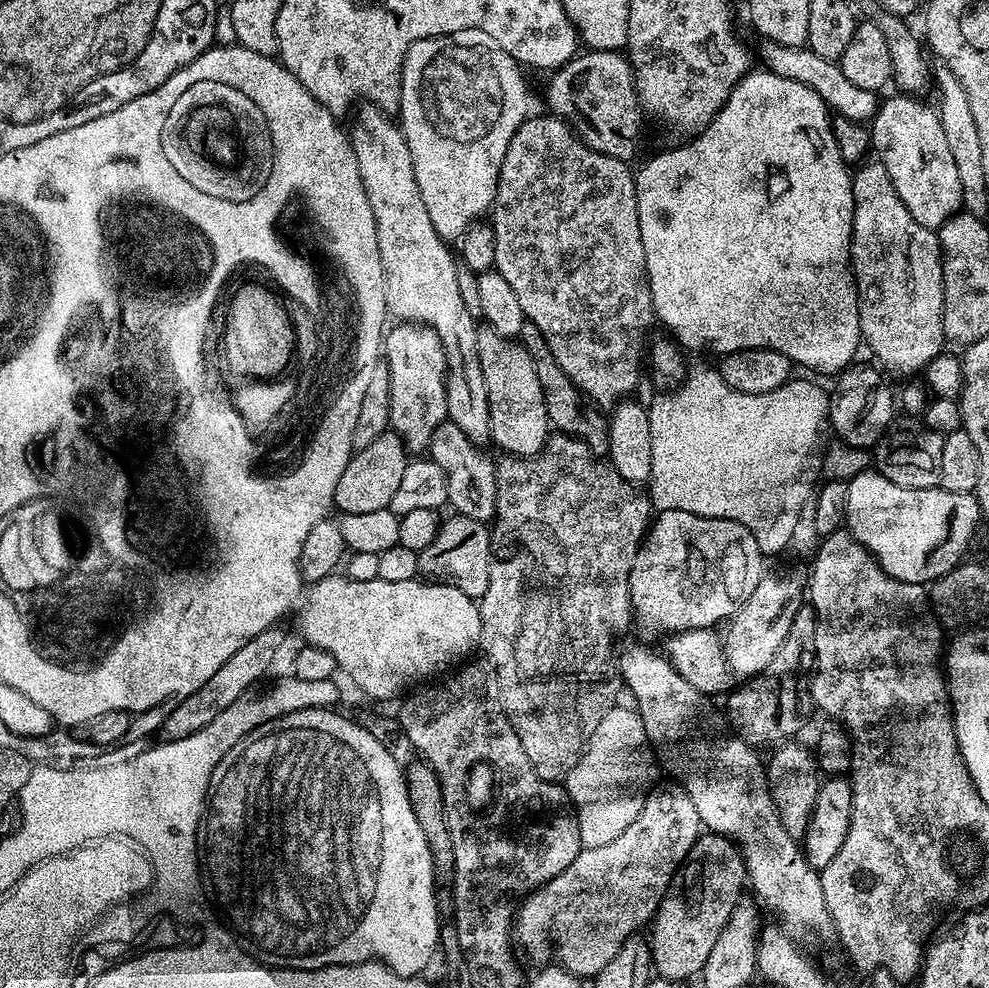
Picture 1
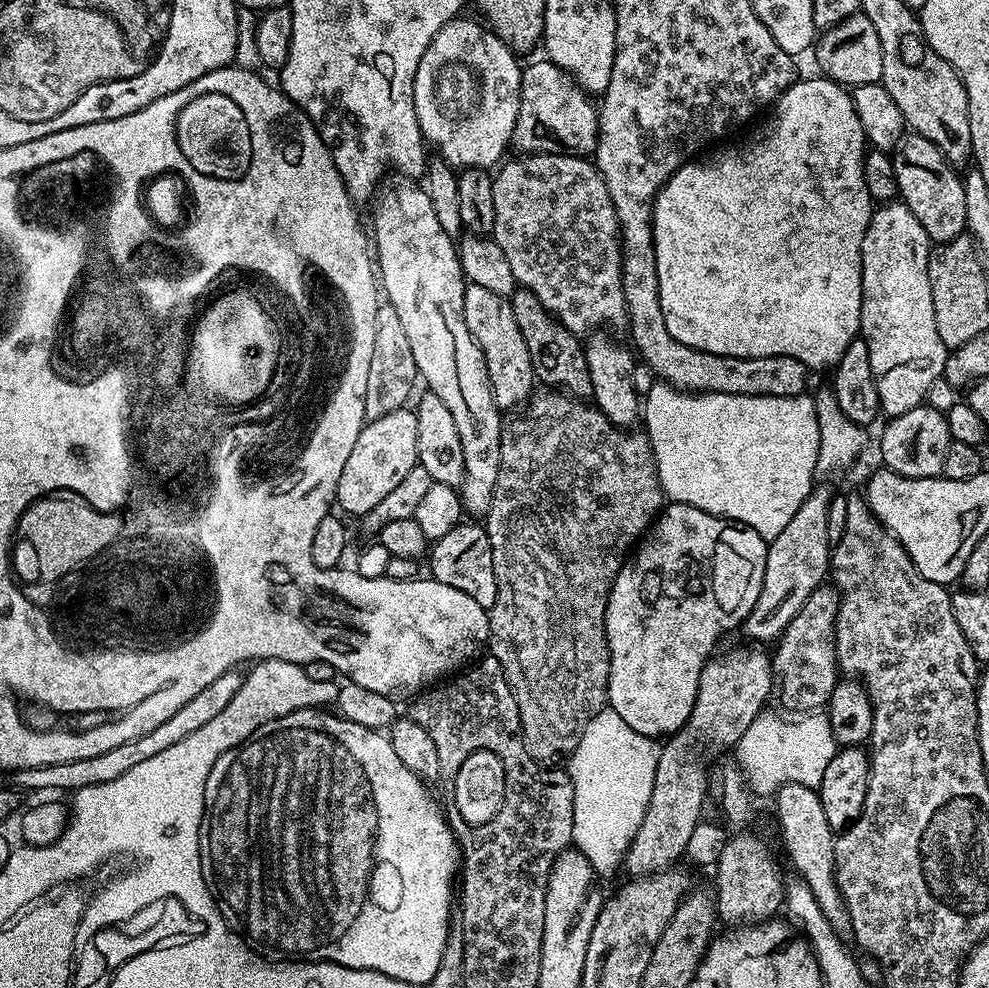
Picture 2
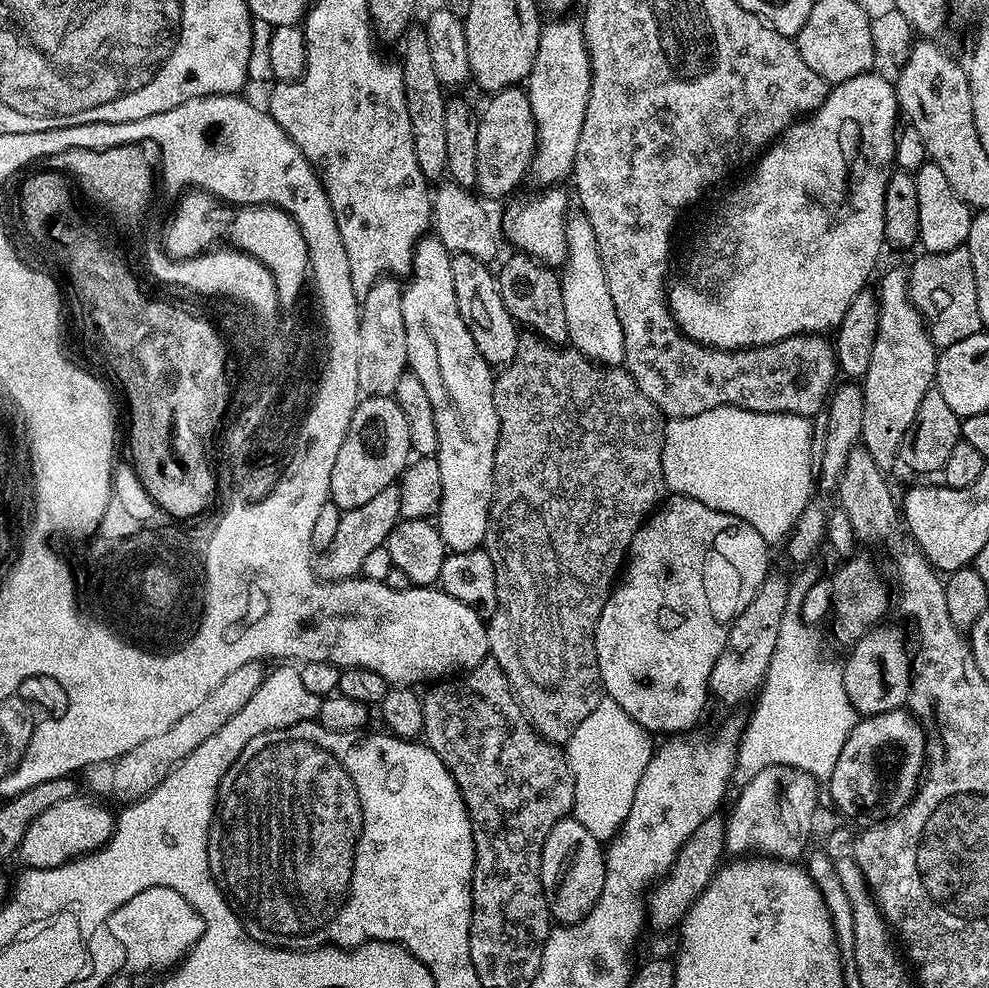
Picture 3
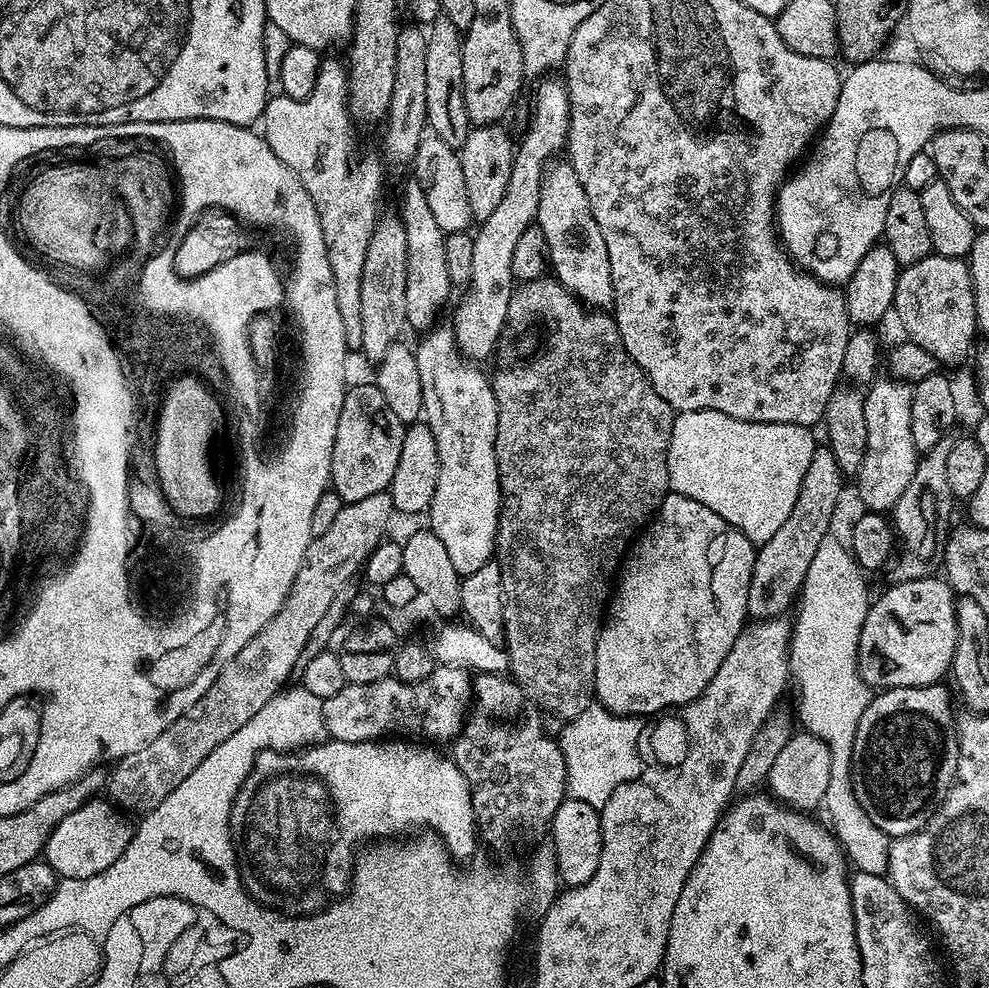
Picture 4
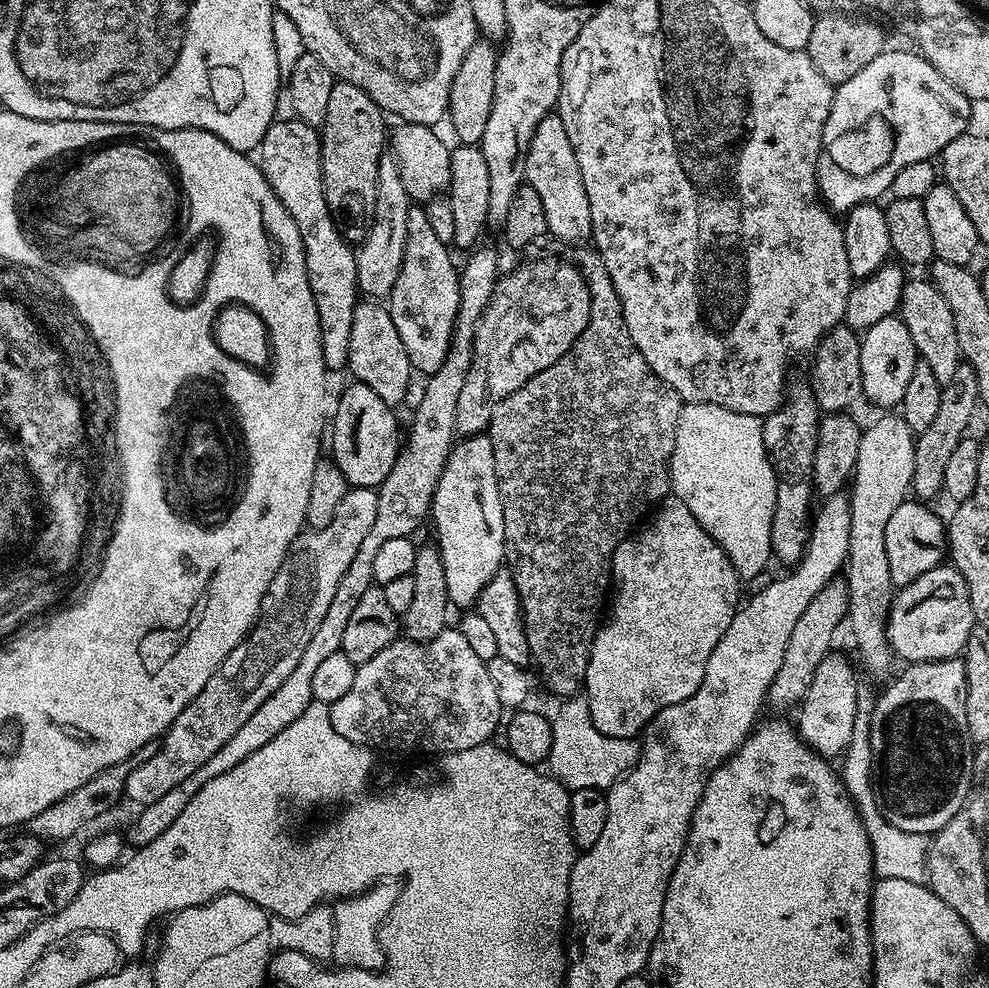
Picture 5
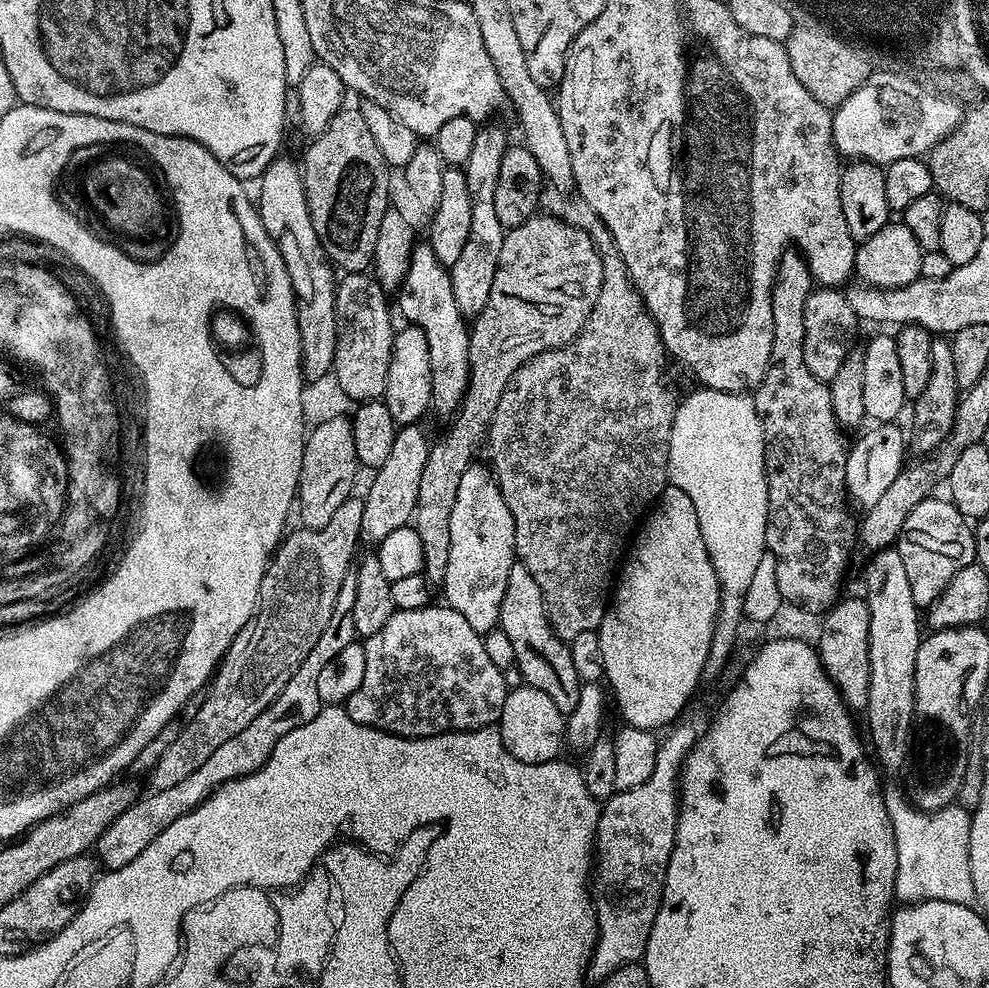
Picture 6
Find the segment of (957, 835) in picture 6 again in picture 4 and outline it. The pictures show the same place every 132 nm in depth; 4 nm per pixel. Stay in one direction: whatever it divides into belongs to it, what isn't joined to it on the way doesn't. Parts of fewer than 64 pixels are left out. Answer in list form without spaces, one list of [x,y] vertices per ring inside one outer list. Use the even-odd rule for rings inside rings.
[[[836,534],[822,538],[810,562],[810,570],[806,570],[794,608],[796,620],[791,621],[788,670],[791,683],[794,688],[796,684],[796,692],[800,695],[795,712],[799,727],[822,738],[830,750],[830,783],[826,785],[822,805],[823,811],[828,811],[830,831],[855,871],[884,876],[888,870],[889,836],[870,822],[866,810],[858,806],[858,798],[852,789],[854,734],[858,734],[858,718],[862,718],[874,695],[858,670],[858,638],[870,603],[864,576],[865,569],[860,567],[845,541],[843,544]]]

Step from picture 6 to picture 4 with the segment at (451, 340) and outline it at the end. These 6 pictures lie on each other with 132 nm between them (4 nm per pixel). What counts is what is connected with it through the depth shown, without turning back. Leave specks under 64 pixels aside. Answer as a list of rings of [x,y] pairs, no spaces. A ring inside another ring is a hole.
[[[409,182],[405,186],[404,205],[398,209],[398,215],[404,221],[408,243],[407,325],[418,329],[418,332],[424,332],[437,323],[436,315],[439,314],[440,307],[447,302],[448,295],[454,292],[450,273],[446,270],[446,233],[438,226],[438,221],[434,219],[434,213],[426,202],[426,194],[415,182]]]

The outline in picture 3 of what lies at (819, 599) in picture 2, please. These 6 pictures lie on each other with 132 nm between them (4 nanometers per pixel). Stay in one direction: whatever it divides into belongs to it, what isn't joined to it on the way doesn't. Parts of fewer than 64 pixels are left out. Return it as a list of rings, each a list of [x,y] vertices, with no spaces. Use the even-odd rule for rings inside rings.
[[[864,556],[848,558],[828,581],[818,582],[812,587],[811,595],[825,600],[832,607],[832,636],[840,644],[851,646],[861,640],[867,632],[881,623],[888,610],[888,592],[876,573],[876,568],[868,564]],[[857,559],[857,560],[856,560]],[[856,560],[856,561],[855,561]]]

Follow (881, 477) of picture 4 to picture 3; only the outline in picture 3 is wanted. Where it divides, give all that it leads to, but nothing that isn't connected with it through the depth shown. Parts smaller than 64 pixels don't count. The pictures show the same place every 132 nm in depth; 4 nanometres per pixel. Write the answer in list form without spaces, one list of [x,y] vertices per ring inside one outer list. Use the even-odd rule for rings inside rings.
[[[892,268],[881,278],[878,299],[878,334],[874,338],[874,354],[870,354],[870,370],[866,370],[862,381],[864,409],[860,438],[877,466],[888,470],[892,463],[897,463],[902,438],[910,430],[910,422],[914,422],[918,405],[933,387],[938,349],[910,298],[905,269]]]

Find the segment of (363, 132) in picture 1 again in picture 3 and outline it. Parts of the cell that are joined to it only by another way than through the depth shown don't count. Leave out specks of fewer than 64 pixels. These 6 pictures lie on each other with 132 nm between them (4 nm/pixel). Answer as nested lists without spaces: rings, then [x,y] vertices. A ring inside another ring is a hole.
[[[434,234],[425,235],[420,243],[416,245],[416,253],[412,255],[412,271],[410,273],[410,279],[407,281],[409,284],[406,284],[404,297],[402,298],[402,322],[406,322],[408,367],[422,381],[422,386],[426,390],[428,397],[430,397],[430,406],[434,406],[434,426],[438,429],[438,450],[436,451],[435,459],[438,468],[441,470],[442,478],[442,494],[440,509],[438,511],[438,527],[441,538],[444,539],[444,545],[448,550],[469,552],[483,545],[484,535],[488,529],[488,515],[490,514],[490,506],[492,505],[494,454],[496,453],[498,438],[500,437],[500,423],[498,422],[498,414],[494,406],[494,390],[492,389],[494,368],[493,365],[486,362],[486,358],[482,358],[478,346],[474,346],[474,338],[470,338],[470,330],[466,330],[466,322],[462,322],[462,318],[458,314],[458,298],[454,298],[454,282],[450,271],[451,261],[452,256],[446,250],[446,246],[442,246],[442,242]]]

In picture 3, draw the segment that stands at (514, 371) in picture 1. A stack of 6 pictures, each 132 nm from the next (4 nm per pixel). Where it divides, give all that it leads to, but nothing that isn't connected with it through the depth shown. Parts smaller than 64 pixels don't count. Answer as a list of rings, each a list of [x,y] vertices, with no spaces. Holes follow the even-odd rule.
[[[470,254],[452,256],[450,271],[454,282],[454,298],[458,298],[458,314],[474,338],[474,346],[493,366],[505,366],[514,358],[518,337],[518,325],[502,306],[502,294],[496,284],[496,272],[485,261],[470,258]]]

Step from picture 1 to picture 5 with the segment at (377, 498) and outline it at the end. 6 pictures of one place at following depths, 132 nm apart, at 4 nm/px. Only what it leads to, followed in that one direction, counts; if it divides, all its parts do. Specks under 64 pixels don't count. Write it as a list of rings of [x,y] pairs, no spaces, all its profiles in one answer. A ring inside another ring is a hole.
[[[355,382],[349,383],[349,385],[349,388],[341,394],[340,401],[337,404],[335,401],[334,411],[330,416],[330,436],[332,432],[330,459],[338,466],[338,470],[342,470],[349,486],[377,489],[382,482],[386,482],[386,474],[390,474],[390,470],[394,470],[394,462],[402,447],[402,424],[397,419],[393,405],[382,402],[382,398],[378,398],[378,394],[374,394],[374,390],[370,390],[370,386]]]

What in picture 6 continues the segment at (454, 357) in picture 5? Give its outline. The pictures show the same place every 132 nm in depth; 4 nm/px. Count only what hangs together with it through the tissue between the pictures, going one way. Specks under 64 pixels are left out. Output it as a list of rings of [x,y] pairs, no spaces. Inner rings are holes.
[[[419,423],[403,425],[390,446],[390,458],[375,469],[372,481],[368,484],[368,493],[363,493],[364,509],[362,510],[362,530],[360,539],[366,545],[378,546],[386,534],[399,528],[409,527],[412,515],[416,512],[418,486],[422,479],[422,469],[426,467],[426,458],[430,439],[423,432]],[[349,574],[338,590],[338,598],[334,598],[334,614],[330,614],[330,622],[326,622],[326,630],[322,630],[314,650],[310,650],[302,666],[294,670],[282,694],[278,694],[278,698],[274,698],[274,702],[270,702],[270,706],[266,706],[266,710],[258,714],[258,718],[254,718],[254,722],[250,722],[246,730],[238,730],[234,738],[222,742],[222,746],[218,746],[218,750],[214,750],[214,754],[210,754],[210,758],[206,758],[206,762],[202,762],[202,766],[198,766],[198,770],[194,770],[190,778],[178,782],[178,786],[170,786],[170,790],[149,791],[149,796],[144,796],[141,800],[139,797],[102,833],[94,845],[94,852],[105,869],[115,870],[134,862],[134,858],[138,858],[138,854],[142,854],[142,850],[146,850],[146,846],[150,846],[150,842],[154,842],[154,838],[158,838],[158,834],[162,834],[162,830],[170,826],[170,822],[197,808],[226,781],[257,772],[268,761],[279,740],[286,738],[290,730],[310,722],[310,718],[320,712],[322,705],[318,698],[318,674],[322,671],[322,666],[326,666],[326,662],[330,662],[334,654],[339,654],[345,646],[350,646],[357,639],[354,630],[355,593],[356,578]]]

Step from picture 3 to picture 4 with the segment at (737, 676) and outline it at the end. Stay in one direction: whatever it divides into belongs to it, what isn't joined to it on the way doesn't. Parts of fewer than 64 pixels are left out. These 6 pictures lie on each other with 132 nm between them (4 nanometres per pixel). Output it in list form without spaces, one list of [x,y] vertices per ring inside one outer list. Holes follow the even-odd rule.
[[[826,446],[817,447],[814,458],[810,458],[810,466],[806,466],[806,478],[802,478],[802,486],[798,490],[798,502],[794,502],[794,510],[790,510],[790,518],[786,518],[786,522],[782,522],[782,527],[778,529],[774,534],[774,538],[770,538],[770,542],[759,545],[756,553],[756,561],[754,562],[754,570],[752,571],[752,577],[750,578],[750,594],[748,595],[748,616],[753,621],[758,620],[775,620],[785,615],[784,611],[791,609],[793,605],[797,603],[800,595],[800,587],[804,585],[804,579],[806,578],[806,570],[810,570],[810,562],[814,559],[814,554],[818,551],[819,544],[822,543],[822,538],[826,538],[832,531],[832,519],[836,516],[836,507],[840,504],[840,495],[844,492],[844,483],[846,483],[846,477],[844,472],[838,466],[838,458],[834,458],[834,454]]]

